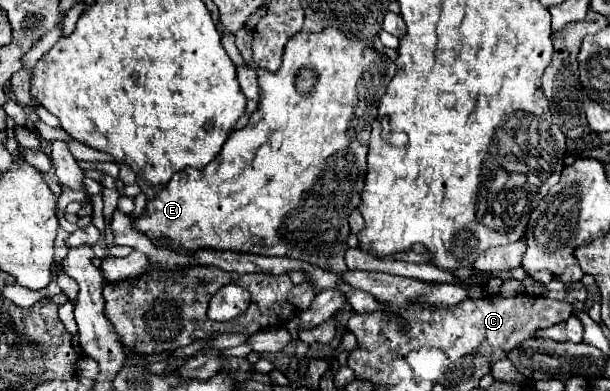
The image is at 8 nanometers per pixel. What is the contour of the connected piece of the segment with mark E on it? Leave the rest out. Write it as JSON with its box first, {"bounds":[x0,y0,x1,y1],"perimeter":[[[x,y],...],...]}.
{"bounds":[134,27,396,273],"perimeter":[[[326,27],[320,33],[296,33],[286,43],[284,57],[282,57],[282,67],[276,73],[256,69],[258,73],[258,87],[260,87],[260,103],[256,111],[250,115],[250,121],[246,127],[236,129],[230,133],[228,141],[224,143],[222,151],[214,161],[210,161],[204,169],[182,169],[172,175],[170,183],[154,197],[148,201],[146,215],[138,217],[134,221],[134,227],[144,233],[154,245],[164,239],[172,249],[186,249],[186,251],[196,251],[196,249],[232,249],[232,251],[246,251],[246,253],[256,253],[256,255],[278,255],[278,257],[292,257],[300,259],[310,265],[320,265],[322,269],[328,269],[332,273],[344,273],[348,267],[344,265],[344,251],[346,247],[346,237],[350,233],[348,227],[348,217],[350,213],[360,205],[360,191],[364,187],[364,175],[366,175],[366,153],[368,153],[368,139],[372,131],[372,121],[378,117],[378,101],[384,95],[390,79],[396,73],[396,65],[380,51],[368,45],[368,41],[354,39],[344,35],[336,27]]]}

